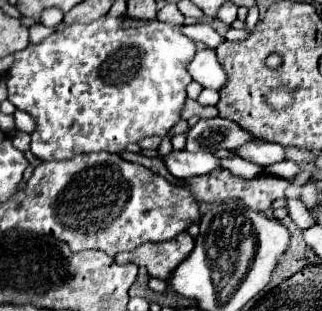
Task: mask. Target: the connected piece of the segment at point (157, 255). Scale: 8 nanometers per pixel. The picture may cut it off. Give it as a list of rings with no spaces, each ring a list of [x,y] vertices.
[[[178,234],[174,242],[162,242],[162,246],[138,246],[138,250],[122,252],[114,260],[118,264],[144,266],[150,276],[168,280],[172,270],[192,252],[194,240],[190,234]]]

